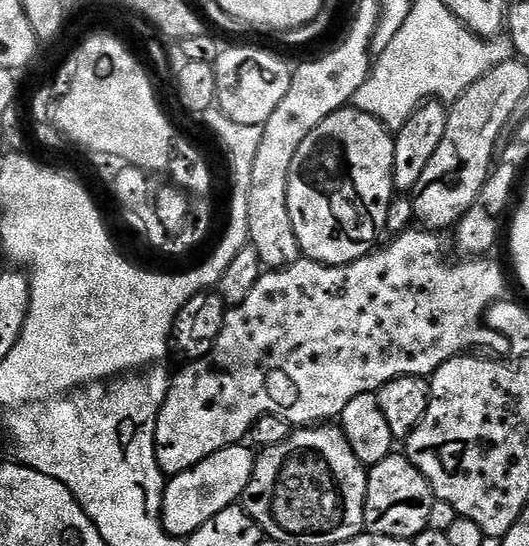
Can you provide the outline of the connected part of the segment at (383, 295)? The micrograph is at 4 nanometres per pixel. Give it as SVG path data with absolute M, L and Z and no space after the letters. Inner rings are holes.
M411 229L393 236L389 240L390 247L379 246L363 259L357 259L348 265L333 267L303 257L287 267L263 270L260 281L256 281L249 297L240 305L227 310L224 317L224 329L220 329L216 341L209 350L191 358L194 360L183 371L173 372L170 388L164 397L164 405L158 414L154 438L156 461L163 475L177 477L180 473L200 465L200 461L212 457L212 453L225 447L241 444L249 436L255 421L260 417L275 415L288 421L295 428L326 425L342 416L344 409L348 406L348 401L352 401L352 397L360 397L360 393L369 391L376 393L385 383L399 379L401 375L429 377L434 374L435 369L444 365L444 361L469 352L471 349L478 349L474 347L484 346L489 341L490 335L492 336L491 328L484 322L484 316L495 303L503 298L502 290L506 287L506 275L494 257L466 257L458 261L462 263L449 263L446 260L446 251L438 239L441 238L429 229Z

